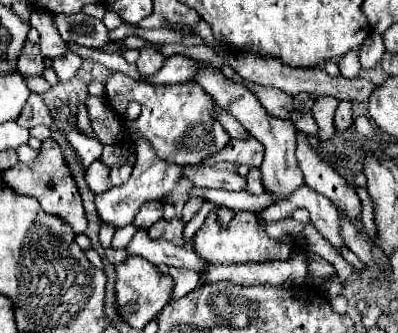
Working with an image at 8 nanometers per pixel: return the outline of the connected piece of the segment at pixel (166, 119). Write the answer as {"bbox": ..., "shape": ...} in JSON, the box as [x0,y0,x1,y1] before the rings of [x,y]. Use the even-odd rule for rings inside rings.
{"bbox":[105,72,229,164],"shape":[[[115,72],[107,82],[105,102],[121,116],[123,120],[123,140],[121,144],[127,148],[137,148],[137,138],[145,138],[149,146],[157,152],[157,156],[169,164],[199,164],[215,150],[221,150],[229,142],[229,134],[213,116],[213,106],[205,90],[195,82],[185,84],[147,84],[129,78],[127,74]],[[135,100],[141,104],[141,116],[131,122],[125,118],[127,104]]]}

